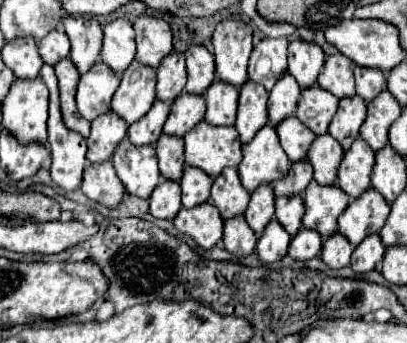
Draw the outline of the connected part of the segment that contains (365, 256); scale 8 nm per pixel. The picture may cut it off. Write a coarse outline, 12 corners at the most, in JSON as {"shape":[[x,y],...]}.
{"shape":[[379,234],[367,236],[351,254],[351,268],[363,274],[385,254]]}

